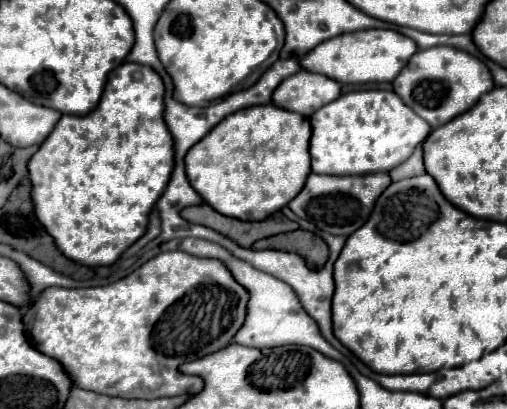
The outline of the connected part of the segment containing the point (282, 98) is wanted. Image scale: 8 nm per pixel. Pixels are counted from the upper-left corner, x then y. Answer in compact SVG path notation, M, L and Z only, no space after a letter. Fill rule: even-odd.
M298 71L296 75L284 79L280 87L276 87L272 103L280 109L310 117L316 109L328 105L338 97L340 97L340 85L336 85L336 81L322 77L318 73Z

